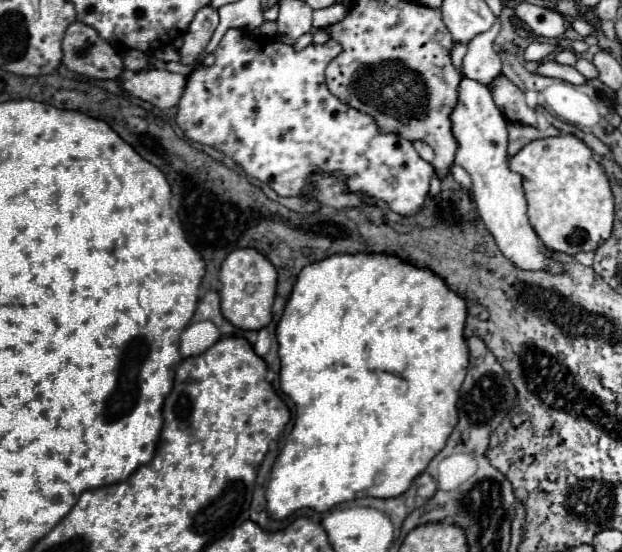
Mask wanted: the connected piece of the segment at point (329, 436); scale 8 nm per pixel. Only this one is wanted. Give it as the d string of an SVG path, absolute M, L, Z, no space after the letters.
M335 253L321 261L313 261L301 269L293 285L291 297L285 305L283 317L277 324L277 343L281 359L281 389L287 393L295 407L297 419L285 447L281 449L267 487L267 509L273 519L285 519L293 511L309 507L319 513L355 497L397 497L405 493L413 479L425 471L429 461L445 447L455 423L457 423L457 399L459 387L467 373L469 347L463 335L467 319L467 303L455 291L449 289L445 279L429 267L417 267L391 253Z

